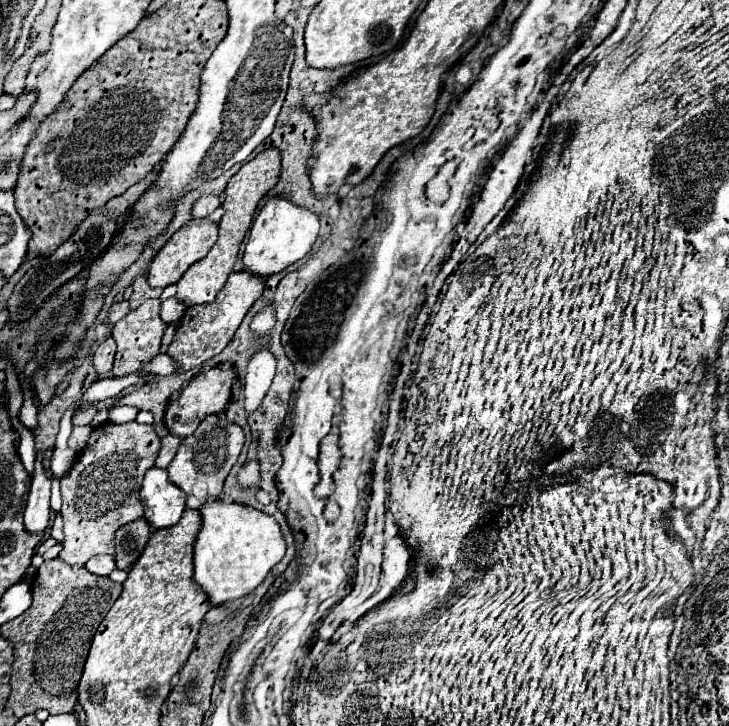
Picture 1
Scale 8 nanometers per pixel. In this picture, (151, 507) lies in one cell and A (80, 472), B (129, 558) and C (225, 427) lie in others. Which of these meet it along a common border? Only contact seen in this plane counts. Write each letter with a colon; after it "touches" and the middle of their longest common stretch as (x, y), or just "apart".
A: touches (140, 489)
B: touches (148, 522)
C: touches (177, 486)

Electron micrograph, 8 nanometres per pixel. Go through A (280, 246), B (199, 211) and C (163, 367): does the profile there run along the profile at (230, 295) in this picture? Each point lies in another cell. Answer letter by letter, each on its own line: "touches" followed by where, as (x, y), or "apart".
A: touches (254, 273)
B: apart
C: touches (173, 358)

